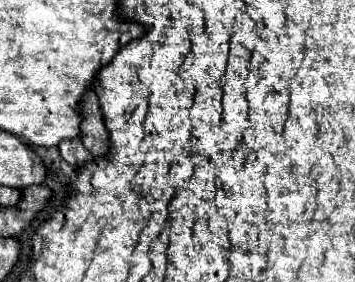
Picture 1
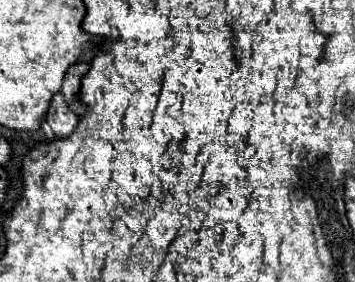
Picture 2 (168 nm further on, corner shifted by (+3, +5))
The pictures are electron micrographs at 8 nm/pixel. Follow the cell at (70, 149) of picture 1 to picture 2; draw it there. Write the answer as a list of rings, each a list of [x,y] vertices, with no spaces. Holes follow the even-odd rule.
[[[58,93],[58,95],[52,97],[46,121],[52,127],[52,131],[54,131],[56,137],[64,137],[64,135],[70,135],[76,129],[78,115],[68,107],[64,95]]]

